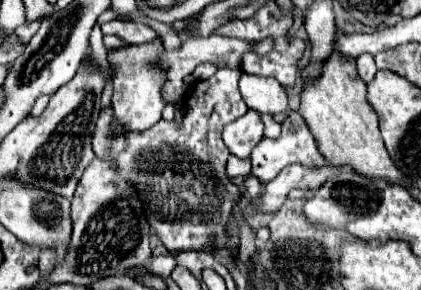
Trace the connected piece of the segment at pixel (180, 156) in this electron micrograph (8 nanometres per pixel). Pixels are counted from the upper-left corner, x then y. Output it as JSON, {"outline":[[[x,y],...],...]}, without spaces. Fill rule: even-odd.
{"outline":[[[219,68],[209,80],[195,82],[191,86],[189,96],[185,98],[185,116],[183,116],[183,126],[181,130],[175,128],[175,122],[165,122],[159,120],[151,130],[141,132],[141,134],[121,134],[121,136],[111,136],[111,108],[103,110],[97,122],[97,130],[93,136],[93,152],[97,156],[103,156],[111,162],[117,164],[117,172],[135,182],[139,186],[139,196],[145,206],[145,216],[149,224],[155,228],[157,236],[165,244],[167,250],[179,252],[179,250],[199,250],[205,242],[215,238],[217,244],[217,258],[223,266],[229,264],[241,264],[237,258],[229,254],[225,248],[225,224],[229,222],[231,208],[237,202],[237,188],[231,184],[231,180],[225,176],[225,164],[229,158],[229,150],[223,144],[221,130],[225,124],[237,120],[243,116],[249,108],[243,102],[239,94],[239,76],[241,72],[235,72],[233,68]]]}

